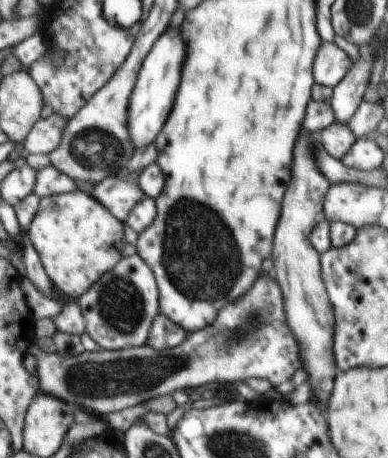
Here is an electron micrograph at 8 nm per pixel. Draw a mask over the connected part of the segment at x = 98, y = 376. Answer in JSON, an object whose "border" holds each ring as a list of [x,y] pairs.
{"border":[[[260,276],[258,280],[256,280],[256,284],[252,286],[252,290],[246,294],[246,296],[242,296],[240,300],[236,300],[234,304],[228,304],[226,308],[222,308],[220,310],[220,314],[216,317],[216,320],[208,326],[205,326],[202,330],[190,333],[184,339],[182,344],[179,344],[177,347],[166,349],[164,351],[154,350],[150,345],[146,344],[141,347],[126,347],[117,351],[109,351],[106,349],[101,349],[98,351],[84,351],[81,355],[75,357],[69,356],[60,356],[56,353],[48,353],[44,352],[42,348],[34,341],[31,344],[31,347],[28,349],[28,353],[34,355],[36,358],[36,370],[34,374],[37,375],[37,381],[39,382],[39,392],[47,395],[52,395],[69,405],[72,405],[80,410],[85,410],[86,412],[97,413],[98,415],[105,416],[109,412],[114,412],[116,410],[122,410],[123,408],[128,408],[129,406],[142,405],[148,399],[153,399],[159,397],[160,395],[172,395],[176,391],[192,391],[196,390],[199,386],[204,386],[204,384],[208,384],[208,382],[224,382],[226,384],[242,382],[245,381],[246,378],[266,378],[269,380],[273,386],[276,388],[282,382],[286,382],[286,380],[290,380],[291,376],[300,368],[301,366],[301,358],[299,355],[299,346],[296,340],[294,340],[294,336],[292,336],[292,332],[288,330],[288,326],[286,326],[286,313],[284,308],[282,308],[282,292],[280,292],[280,288],[278,288],[278,284],[274,284],[274,280],[272,278],[268,278],[268,276]]]}

